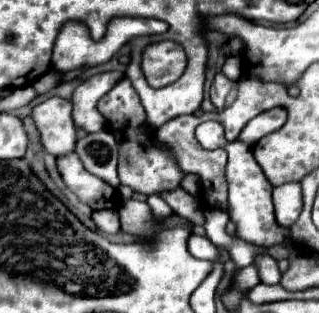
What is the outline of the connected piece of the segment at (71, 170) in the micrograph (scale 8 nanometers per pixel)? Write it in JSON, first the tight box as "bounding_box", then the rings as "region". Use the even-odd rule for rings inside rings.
{"bounding_box":[56,153,106,211],"region":[[[68,153],[64,157],[56,159],[58,163],[58,173],[64,179],[66,187],[82,201],[86,203],[92,211],[102,209],[104,203],[104,187],[106,183],[102,179],[98,179],[96,175],[88,173],[84,169],[84,165],[80,165],[80,159],[76,157],[76,153]]]}

